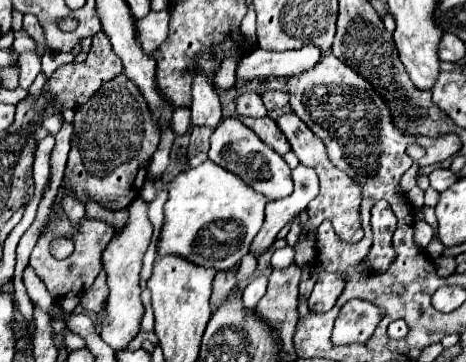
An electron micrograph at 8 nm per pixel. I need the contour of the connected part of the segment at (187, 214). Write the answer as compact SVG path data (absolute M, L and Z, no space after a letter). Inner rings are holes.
M210 159L178 173L168 183L168 193L164 223L156 239L160 255L178 255L194 265L226 271L248 253L252 239L264 223L266 197Z

